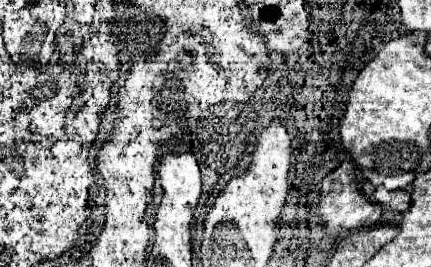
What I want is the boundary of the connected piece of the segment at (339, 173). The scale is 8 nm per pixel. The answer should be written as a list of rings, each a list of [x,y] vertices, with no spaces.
[[[342,162],[336,170],[332,170],[322,182],[320,182],[320,204],[318,214],[322,216],[322,230],[330,236],[342,236],[350,230],[362,230],[370,228],[374,222],[380,220],[380,206],[370,202],[356,186],[354,192],[354,174],[352,174],[352,162]]]

